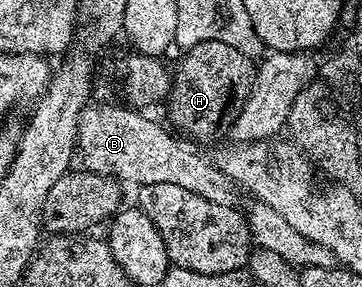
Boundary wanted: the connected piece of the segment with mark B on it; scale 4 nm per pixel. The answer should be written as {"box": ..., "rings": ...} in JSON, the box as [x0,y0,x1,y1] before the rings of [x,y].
{"box":[77,104,234,207],"rings":[[[105,104],[102,108],[87,106],[81,112],[81,121],[77,127],[77,146],[80,167],[87,172],[100,176],[111,176],[126,185],[140,186],[171,182],[171,186],[183,186],[207,202],[219,202],[219,206],[234,207],[233,181],[227,179],[212,159],[204,160],[198,149],[186,144],[182,139],[173,140],[170,129],[164,123],[156,124],[144,111],[129,106],[112,108]]]}

